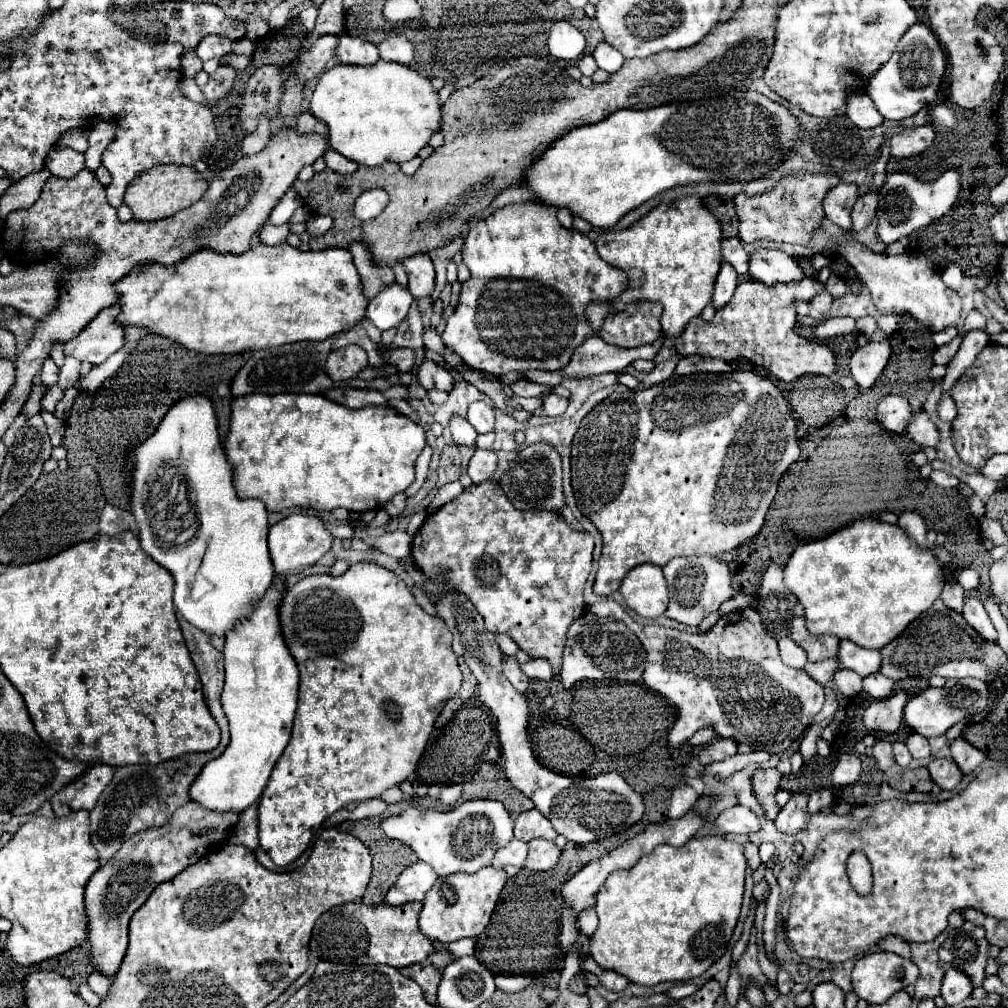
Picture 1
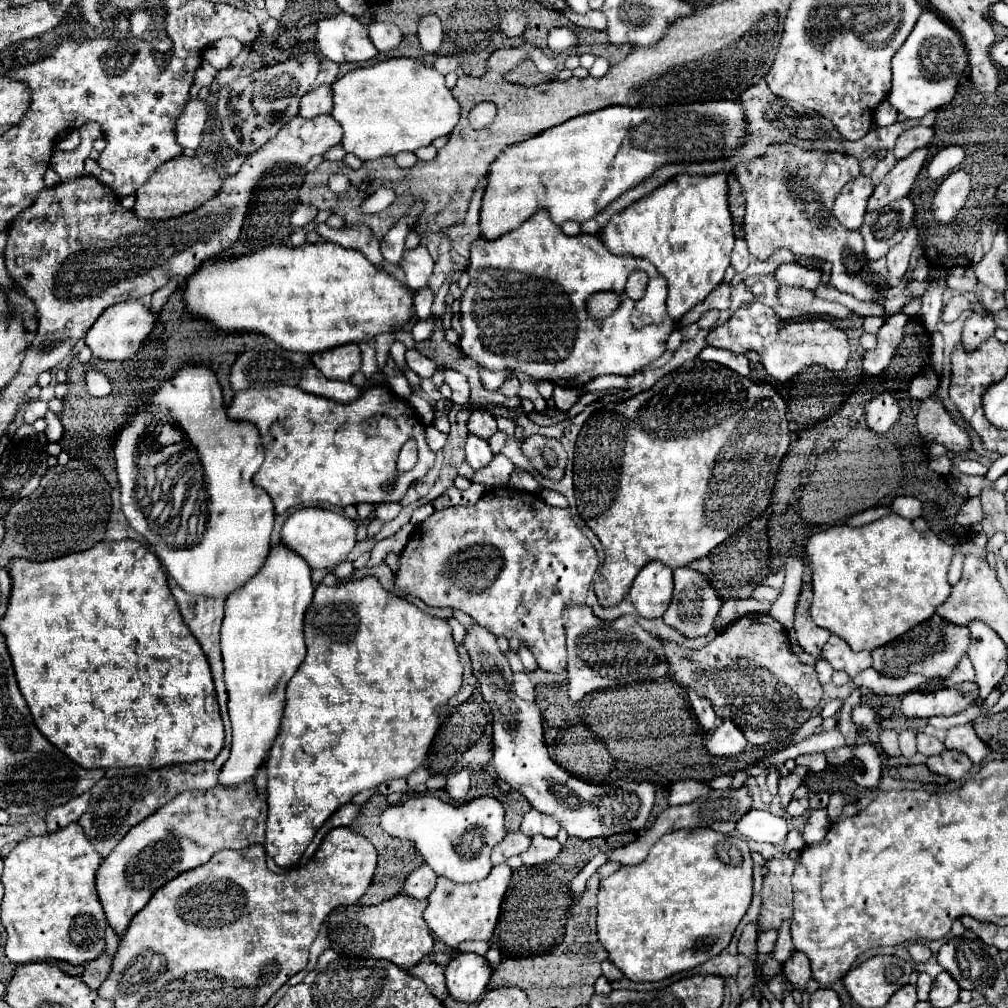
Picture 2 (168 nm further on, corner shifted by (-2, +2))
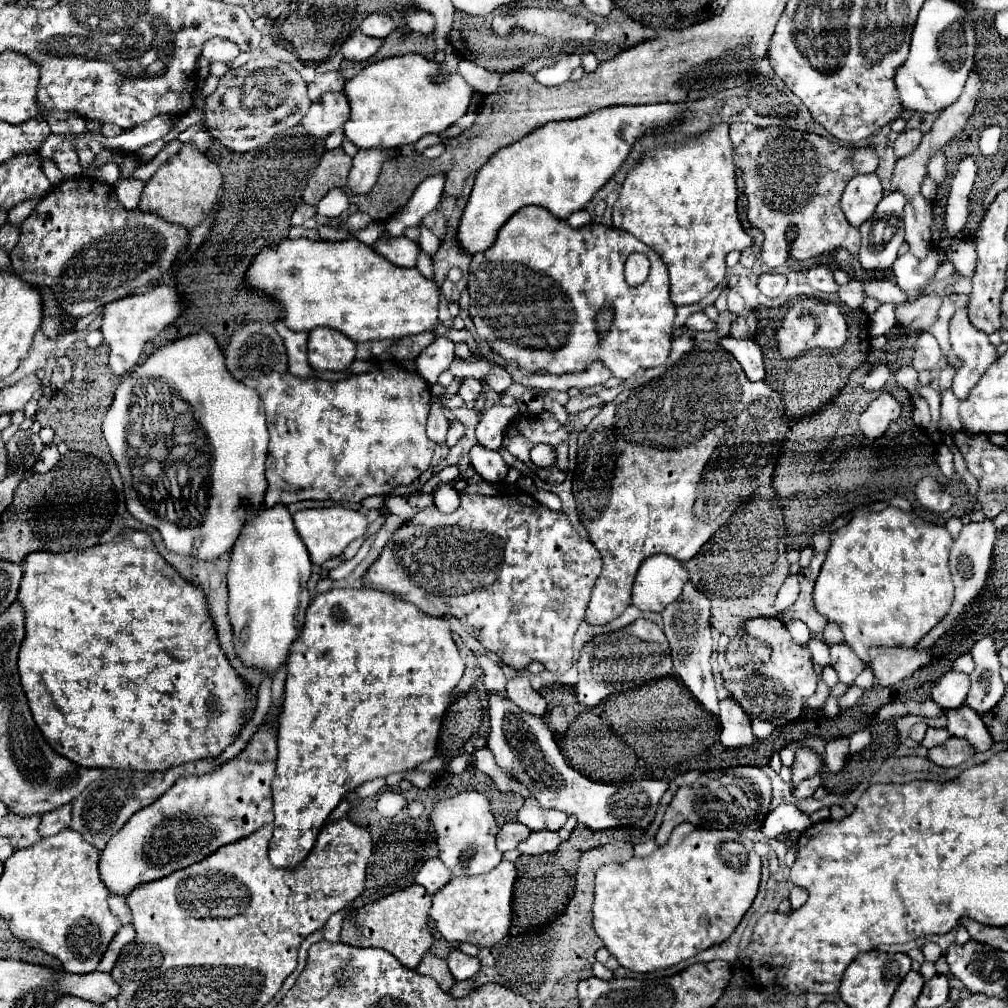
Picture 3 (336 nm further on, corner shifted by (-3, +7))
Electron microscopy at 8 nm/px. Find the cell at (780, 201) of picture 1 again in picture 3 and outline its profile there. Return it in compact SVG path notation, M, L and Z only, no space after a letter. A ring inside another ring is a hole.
M732 124L730 138L734 146L734 164L742 170L746 184L748 220L764 234L764 244L762 244L764 264L776 268L782 266L788 258L808 260L824 252L834 252L836 248L844 248L848 252L860 250L860 232L858 228L848 224L844 212L840 210L840 198L846 184L856 174L876 172L880 158L874 146L846 148L812 132L798 132L790 128L778 130L778 126L758 128L752 124Z

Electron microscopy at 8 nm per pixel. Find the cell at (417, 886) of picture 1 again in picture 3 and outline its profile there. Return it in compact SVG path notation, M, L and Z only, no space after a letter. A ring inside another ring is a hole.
M430 858L430 860L422 866L422 870L418 872L416 882L418 882L420 886L424 886L430 894L436 894L440 888L444 888L444 886L450 882L452 876L454 876L454 874L444 866L444 862L442 862L440 858Z

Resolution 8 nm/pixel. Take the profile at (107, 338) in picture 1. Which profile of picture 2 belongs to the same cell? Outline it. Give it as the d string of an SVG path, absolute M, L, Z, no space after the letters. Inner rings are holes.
M125 301L101 313L101 319L97 319L97 323L87 331L85 345L93 351L93 357L125 361L137 353L139 345L145 341L145 337L153 329L153 323L155 323L155 317L149 313L149 309L143 307L141 301Z

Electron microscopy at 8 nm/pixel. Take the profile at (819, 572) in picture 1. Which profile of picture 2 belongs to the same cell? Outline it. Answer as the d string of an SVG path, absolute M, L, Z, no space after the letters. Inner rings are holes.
M895 513L861 527L837 525L827 531L815 533L805 543L805 561L811 569L811 583L813 583L811 617L819 627L829 629L831 633L845 639L853 651L863 651L863 649L873 651L897 639L917 623L929 619L935 613L935 609L949 597L951 585L947 581L947 569L955 550L963 555L974 554L986 557L988 553L1001 548L1006 542L1006 536L997 532L987 542L985 548L978 548L970 540L947 545L933 531L927 533L915 531L909 519Z

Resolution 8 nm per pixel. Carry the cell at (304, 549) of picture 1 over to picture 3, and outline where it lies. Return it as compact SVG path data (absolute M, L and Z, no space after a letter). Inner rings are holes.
M332 506L332 508L314 508L314 510L298 510L294 514L294 524L296 530L302 538L302 542L306 544L310 558L314 564L324 564L326 560L340 556L342 550L356 538L366 534L368 528L368 520L362 512L358 510L350 510L350 508L342 508L342 506Z

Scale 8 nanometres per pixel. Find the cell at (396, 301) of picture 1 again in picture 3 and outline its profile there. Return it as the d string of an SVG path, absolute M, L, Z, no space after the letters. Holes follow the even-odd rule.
M436 174L436 176L422 180L422 184L412 194L410 202L386 222L386 230L392 236L402 236L406 228L418 226L422 218L440 204L444 182L446 182L444 174Z

